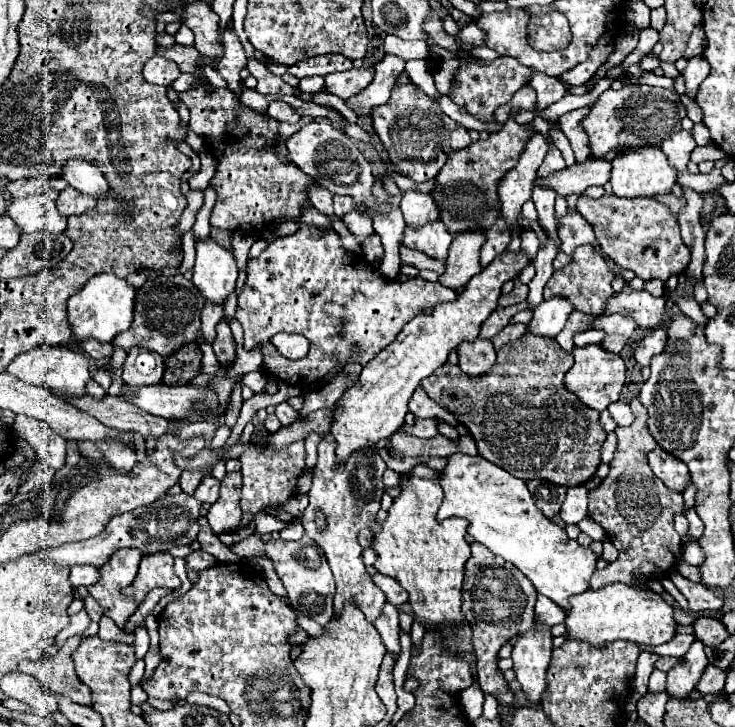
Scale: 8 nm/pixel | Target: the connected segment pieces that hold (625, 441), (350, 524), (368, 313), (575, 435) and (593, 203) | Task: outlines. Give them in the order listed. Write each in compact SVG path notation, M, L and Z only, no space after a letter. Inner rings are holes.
M637 395L631 397L629 407L635 415L635 423L631 423L631 427L615 429L617 451L609 463L609 475L599 483L599 487L589 491L589 517L605 529L607 539L617 547L619 557L603 571L595 571L591 575L589 589L601 589L611 583L645 587L649 581L655 581L678 566L671 564L681 561L679 553L683 553L681 537L673 529L673 517L683 513L683 493L667 491L667 487L655 479L647 465L647 451L657 445L647 431L647 409L637 401Z
M325 435L323 441L317 447L319 451L319 459L315 465L315 473L313 473L313 485L309 489L309 505L301 515L301 523L305 521L313 521L313 513L315 509L321 509L327 517L327 531L319 533L313 531L313 539L315 543L319 543L319 547L323 549L331 571L335 575L335 583L337 583L337 593L333 599L333 609L335 615L343 609L345 601L353 601L365 615L365 619L369 623L375 623L375 619L381 615L383 605L385 605L385 595L383 591L373 583L371 575L367 573L365 565L363 565L363 547L357 541L357 535L361 529L371 527L377 511L381 509L381 495L383 495L383 483L381 483L381 475L387 469L385 461L381 455L377 455L377 447L363 447L361 451L355 451L349 461L337 465L335 463L335 439L331 435Z
M301 223L297 233L277 239L257 259L249 261L247 283L243 287L243 293L239 295L239 307L235 317L245 331L243 347L251 349L257 343L263 345L267 373L297 387L311 387L341 363L369 363L379 351L383 351L383 347L387 347L387 343L391 343L391 339L395 339L403 325L407 325L415 315L429 313L435 309L435 305L455 299L455 289L447 289L441 283L431 283L421 277L413 277L407 283L383 279L383 273L375 269L371 263L367 263L361 255L357 257L345 251L335 231L319 231L315 227ZM275 333L299 333L307 337L309 353L303 359L283 357L277 351L277 347L269 341ZM355 343L361 347L359 353L353 349Z
M527 333L519 341L501 347L497 351L497 363L483 377L467 377L459 365L443 363L443 367L423 379L421 389L443 409L451 411L455 419L471 431L479 455L483 455L487 461L507 469L511 475L525 481L549 479L551 483L573 487L589 481L595 475L601 463L599 449L607 433L599 425L599 411L589 409L565 389L563 375L571 365L573 355L565 353L557 341Z
M581 195L577 201L577 211L593 225L597 243L601 245L603 253L619 267L633 271L643 281L667 281L671 275L681 275L685 271L691 255L681 239L679 223L673 219L671 211L657 199L621 199L615 195L589 199Z

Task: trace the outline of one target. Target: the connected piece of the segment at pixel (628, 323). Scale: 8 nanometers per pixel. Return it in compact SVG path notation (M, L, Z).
M599 315L589 323L589 327L605 331L605 335L619 333L619 335L627 335L627 337L631 337L637 329L635 321L629 317L623 317L623 315Z

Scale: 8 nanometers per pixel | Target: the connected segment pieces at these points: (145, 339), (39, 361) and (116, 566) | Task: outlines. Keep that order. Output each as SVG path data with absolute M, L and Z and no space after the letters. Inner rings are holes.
M183 275L155 277L137 289L135 297L135 323L131 331L125 331L123 337L129 341L125 347L145 347L161 357L173 355L179 345L191 343L197 339L201 327L201 309L205 299L199 295L197 287L187 281Z
M41 345L27 353L21 353L15 357L15 361L7 367L7 373L21 381L29 381L33 385L49 387L53 393L65 397L65 399L81 399L87 393L87 381L91 379L89 373L89 361L83 353L71 351L67 347L49 347Z
M119 549L107 563L103 563L103 567L99 567L101 579L95 585L87 587L93 599L103 607L105 615L111 617L121 629L137 609L137 603L133 599L123 597L121 589L135 579L139 561L141 561L139 551Z

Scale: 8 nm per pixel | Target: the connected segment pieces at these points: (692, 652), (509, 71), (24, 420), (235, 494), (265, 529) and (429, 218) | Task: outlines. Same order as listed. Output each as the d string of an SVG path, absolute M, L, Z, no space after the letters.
M695 641L683 661L667 673L667 695L673 699L687 699L697 687L697 681L701 679L701 673L707 663L709 661L705 655L705 645L701 641Z
M507 55L497 57L493 61L467 57L461 61L459 69L453 75L453 85L451 85L449 97L455 105L465 109L475 119L489 123L489 121L495 121L495 109L501 107L503 101L510 101L523 83L529 81L531 77L533 77L533 69L523 67L517 59L511 59Z
M17 415L13 429L17 431L19 437L23 437L35 451L37 455L53 469L61 469L65 465L65 447L67 441L57 435L47 423L27 417L27 415Z
M227 473L221 479L219 499L207 511L207 521L215 535L221 535L239 527L239 521L243 517L239 499L241 499L241 473Z
M259 513L255 515L255 533L257 535L263 535L263 533L273 533L273 531L283 531L287 529L289 525L293 525L291 521L289 523L283 523L281 519L275 519L275 515L269 515L269 513Z
M413 191L403 193L399 207L403 211L405 223L411 227L423 227L427 223L433 223L439 217L439 209L433 197L425 193L413 193Z

